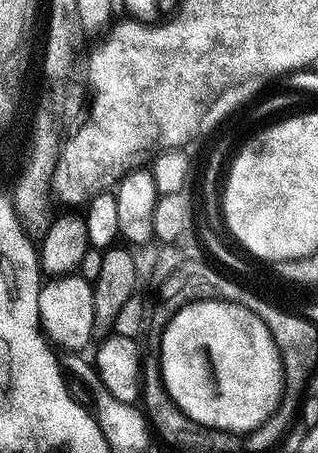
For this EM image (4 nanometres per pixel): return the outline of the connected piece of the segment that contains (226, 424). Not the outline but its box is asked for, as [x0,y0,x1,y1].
[157,298,283,436]

